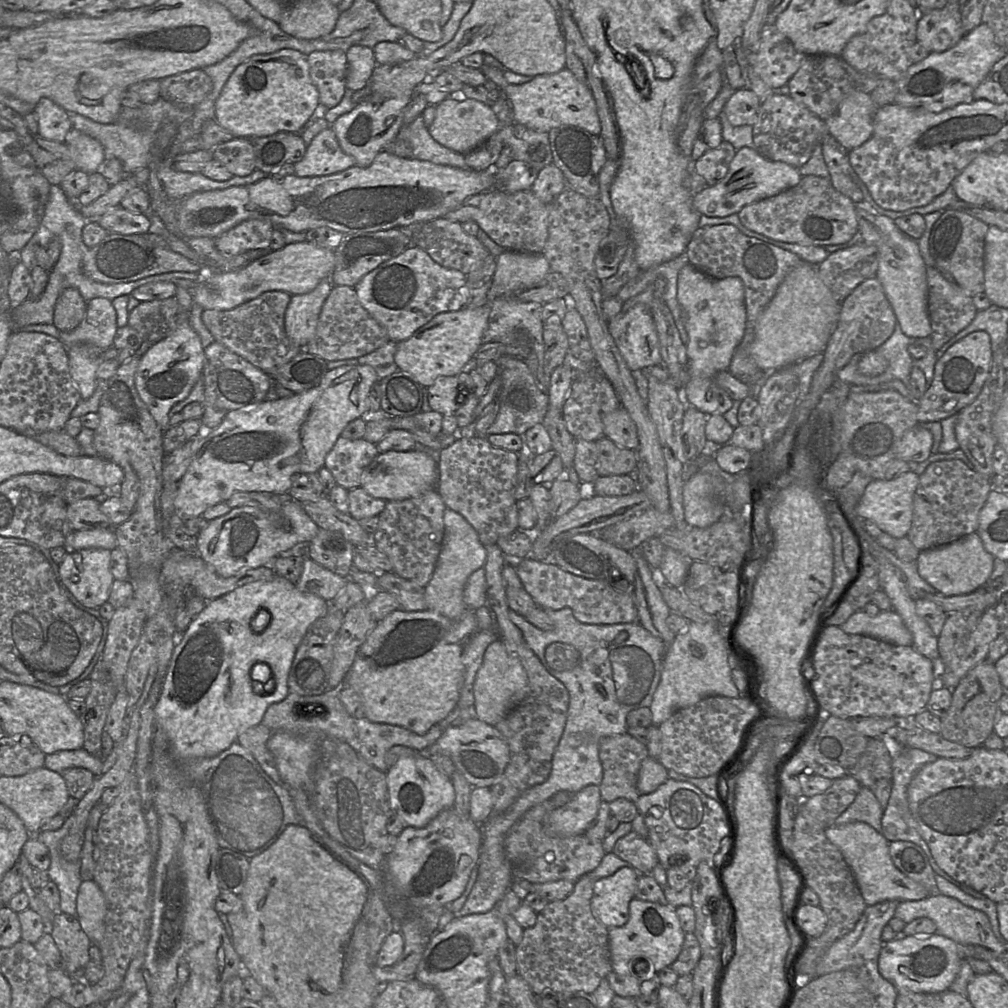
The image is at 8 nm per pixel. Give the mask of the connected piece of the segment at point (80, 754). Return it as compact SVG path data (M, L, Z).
M84 748L63 750L46 754L44 767L60 774L67 768L81 767L97 776L102 770L103 759L90 754Z

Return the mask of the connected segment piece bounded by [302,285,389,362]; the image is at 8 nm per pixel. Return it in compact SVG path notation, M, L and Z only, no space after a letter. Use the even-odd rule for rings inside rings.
M334 285L322 306L316 333L302 350L328 362L364 356L387 342L387 330L363 308L354 287Z

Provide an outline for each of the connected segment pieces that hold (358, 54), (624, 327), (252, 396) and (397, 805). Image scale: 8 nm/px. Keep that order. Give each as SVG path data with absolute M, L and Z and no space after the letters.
M352 46L346 51L346 89L358 91L364 88L376 66L373 50L365 46Z
M636 305L608 320L608 330L631 371L663 364L650 309Z
M217 341L205 349L203 378L207 402L227 412L263 402L274 382L270 375Z
M428 754L401 757L386 771L389 805L405 826L426 826L441 811L454 808L455 791L449 777L441 773Z

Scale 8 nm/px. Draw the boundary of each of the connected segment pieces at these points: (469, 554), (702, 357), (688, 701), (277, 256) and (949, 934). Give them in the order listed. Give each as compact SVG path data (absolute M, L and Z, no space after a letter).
M446 508L443 520L444 537L434 572L425 587L425 601L427 610L456 620L468 609L463 600L464 587L469 576L485 566L486 549L476 530L461 514Z
M688 263L681 269L679 273L677 297L678 297L678 301L680 302L680 305L684 312L685 328L688 334L688 344L686 347L686 353L687 353L686 369L688 371L689 380L687 384L685 385L685 387L683 388L683 399L686 404L689 404L695 407L696 409L705 413L706 415L723 415L725 412L727 412L732 407L733 399L727 394L725 390L723 390L720 386L717 385L714 377L719 371L729 369L729 366L733 358L733 355L735 353L735 350L740 344L742 337L744 335L745 326L746 326L746 307L745 307L745 300L744 300L743 282L738 277L727 277L723 279L716 279L716 278L709 277L702 271L698 270L691 263Z
M690 622L684 631L677 633L664 655L661 679L653 696L651 706L652 725L660 726L676 711L693 706L710 696L736 698L741 696L731 674L731 661L724 643L724 629L715 623Z
M297 242L285 245L259 257L247 266L230 272L199 273L199 282L189 292L193 302L204 310L230 310L268 291L284 291L290 295L306 294L332 275L335 266L334 250L313 243Z
M931 894L929 897L915 901L900 901L896 907L894 917L903 920L906 924L914 919L927 917L937 926L937 933L961 945L981 945L996 953L1003 953L1006 947L993 933L987 915L979 910L962 904L959 900L945 895Z

